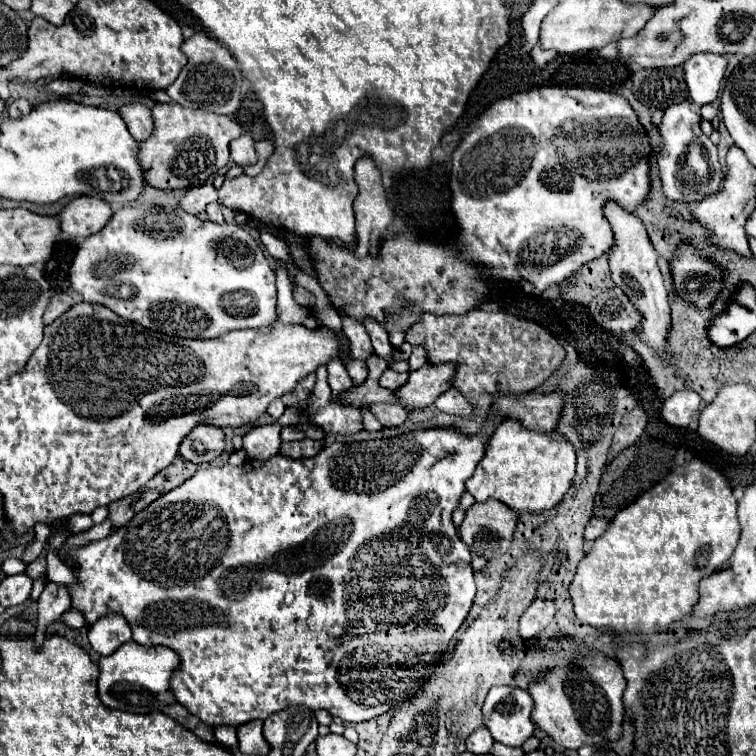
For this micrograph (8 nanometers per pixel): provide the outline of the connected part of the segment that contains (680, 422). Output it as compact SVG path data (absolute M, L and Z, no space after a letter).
M678 390L662 406L662 418L672 426L690 426L694 414L702 408L704 400L694 390Z

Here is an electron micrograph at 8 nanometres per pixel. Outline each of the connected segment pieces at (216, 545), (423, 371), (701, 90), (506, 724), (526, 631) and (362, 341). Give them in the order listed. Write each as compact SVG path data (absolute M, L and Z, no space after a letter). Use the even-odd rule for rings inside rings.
M528 392L520 396L494 396L494 402L490 406L490 416L486 420L486 426L478 434L464 434L454 426L436 426L436 428L424 428L424 430L410 430L400 436L392 438L376 438L376 440L362 440L362 442L332 442L324 446L316 456L312 458L290 458L284 454L272 456L272 460L248 460L244 466L234 468L230 464L218 466L218 468L206 468L198 470L192 480L186 480L184 486L174 488L172 492L164 494L160 500L154 500L140 516L132 518L124 528L118 528L110 536L92 542L84 548L76 548L70 552L70 556L64 560L70 568L74 568L78 576L76 586L68 586L72 596L72 606L82 610L88 624L94 624L100 616L108 612L120 612L130 628L132 638L142 646L168 646L180 656L180 668L174 672L170 680L170 688L180 704L184 704L194 716L204 720L210 726L230 724L238 726L248 720L266 720L272 712L278 712L292 704L304 704L312 710L326 708L334 712L332 716L338 716L342 722L358 724L368 722L380 714L386 714L388 710L404 704L404 700L410 700L420 684L424 682L424 666L420 662L390 662L386 654L382 652L382 636L398 636L408 630L420 630L424 624L430 626L432 636L444 636L452 638L462 622L466 620L476 586L474 586L474 570L470 566L470 550L460 540L454 524L452 524L452 512L458 508L460 498L464 494L464 480L468 480L478 462L484 458L488 440L494 432L496 416L504 416L510 420L520 420L520 424L534 432L546 432L552 434L560 422L560 414L566 404L566 392ZM424 556L428 556L428 564L432 564L432 576L436 576L436 582L430 582L430 596L434 596L432 602L436 602L436 610L424 610ZM350 602L362 602L364 612L352 612L348 610Z
M424 364L420 370L410 372L408 382L394 392L398 404L406 410L418 410L434 404L436 398L450 388L450 380L454 376L452 370L454 364Z
M696 54L682 66L686 70L686 84L690 98L702 106L718 98L722 78L726 72L726 58L712 54Z
M494 686L482 706L484 726L490 730L496 742L522 746L536 728L530 720L532 704L530 694L522 688Z
M534 600L520 618L520 636L524 640L542 632L554 618L554 604L550 600Z
M342 316L342 330L350 340L350 354L348 354L350 360L368 360L374 354L370 336L356 318Z

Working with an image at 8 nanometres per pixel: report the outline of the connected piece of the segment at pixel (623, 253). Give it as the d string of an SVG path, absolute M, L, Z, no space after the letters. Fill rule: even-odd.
M608 204L606 206L606 216L608 222L614 230L614 248L610 252L610 274L614 284L630 298L630 302L636 306L640 312L642 320L640 326L636 328L640 340L660 358L662 364L674 366L676 356L668 348L668 332L672 328L672 318L670 318L670 304L668 304L668 288L664 282L664 276L656 264L656 252L646 236L644 224L636 214L624 212L618 204Z

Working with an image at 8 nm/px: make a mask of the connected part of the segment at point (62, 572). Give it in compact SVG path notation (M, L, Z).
M49 540L46 541L44 548L47 551L47 580L65 585L75 583L76 577L73 571L57 557L55 551L49 548Z

